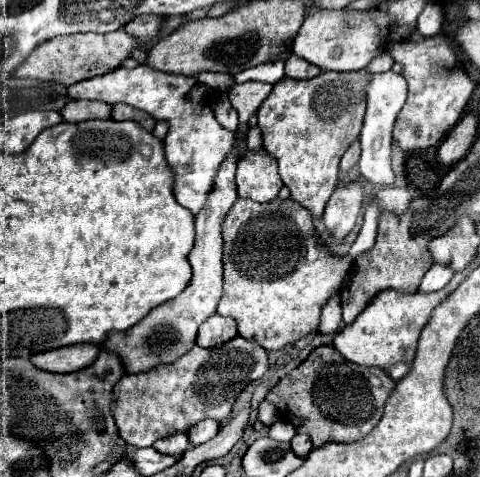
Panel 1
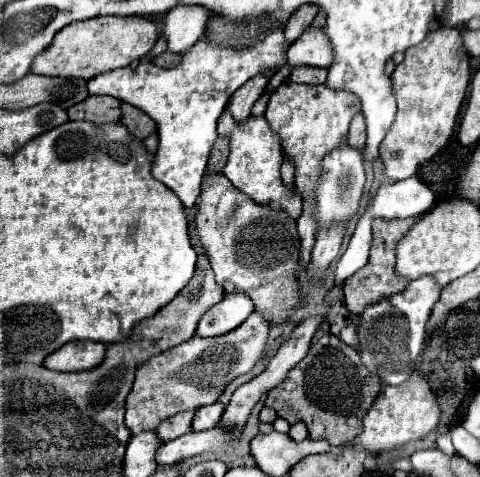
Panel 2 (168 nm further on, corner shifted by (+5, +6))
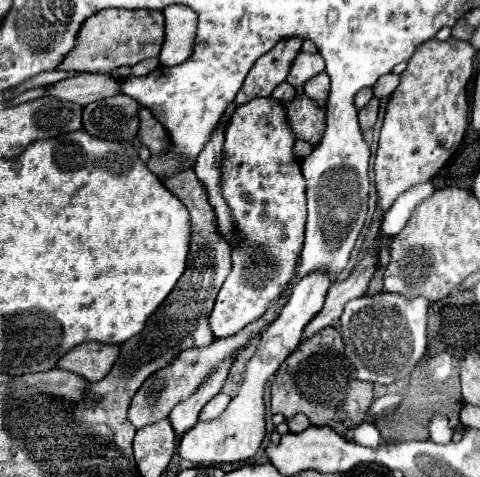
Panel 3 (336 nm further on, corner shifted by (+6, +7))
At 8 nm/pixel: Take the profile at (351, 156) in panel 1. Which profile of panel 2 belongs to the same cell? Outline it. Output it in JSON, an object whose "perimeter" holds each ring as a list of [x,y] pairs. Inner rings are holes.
{"perimeter":[[[357,115],[353,121],[351,121],[351,127],[349,127],[349,135],[347,135],[347,145],[353,147],[353,149],[363,149],[365,147],[365,119],[363,115]]]}

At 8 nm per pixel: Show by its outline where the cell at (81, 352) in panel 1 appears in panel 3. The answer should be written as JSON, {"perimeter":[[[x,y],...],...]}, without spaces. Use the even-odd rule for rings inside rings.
{"perimeter":[[[100,342],[80,344],[74,350],[70,350],[64,356],[64,360],[58,362],[58,368],[70,370],[86,378],[88,382],[96,382],[110,372],[118,354],[120,354],[120,346],[110,346]]]}

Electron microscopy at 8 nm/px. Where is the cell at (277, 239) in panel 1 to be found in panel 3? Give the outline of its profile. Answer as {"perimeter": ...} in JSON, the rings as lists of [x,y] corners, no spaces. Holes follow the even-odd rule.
{"perimeter":[[[226,120],[220,122],[206,148],[200,152],[200,158],[196,158],[196,164],[194,164],[194,170],[196,170],[196,176],[200,178],[200,182],[206,186],[208,190],[208,198],[214,206],[214,212],[218,216],[218,228],[220,228],[220,234],[230,242],[230,246],[234,246],[234,228],[232,228],[232,216],[228,214],[228,208],[224,204],[224,198],[220,196],[220,188],[218,188],[218,182],[220,182],[220,160],[222,160],[222,144],[224,144],[224,130],[226,130]]]}

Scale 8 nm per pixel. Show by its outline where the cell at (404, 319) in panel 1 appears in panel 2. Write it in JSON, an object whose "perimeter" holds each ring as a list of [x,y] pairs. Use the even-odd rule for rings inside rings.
{"perimeter":[[[345,325],[339,333],[339,339],[345,341],[347,345],[351,345],[353,349],[357,349],[357,327],[355,325]]]}

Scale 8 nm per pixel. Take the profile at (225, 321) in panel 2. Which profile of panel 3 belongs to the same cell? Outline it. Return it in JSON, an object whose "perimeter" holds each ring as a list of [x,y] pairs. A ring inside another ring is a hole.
{"perimeter":[[[270,96],[256,98],[248,104],[238,106],[228,122],[222,150],[220,190],[230,208],[238,244],[236,248],[232,248],[232,272],[224,280],[210,316],[210,326],[216,338],[230,338],[264,316],[264,310],[268,310],[272,302],[284,296],[286,286],[294,278],[298,256],[304,246],[306,224],[306,180],[300,172],[300,160],[294,154],[294,144],[296,136],[288,124],[286,110],[282,102],[272,100]]]}

